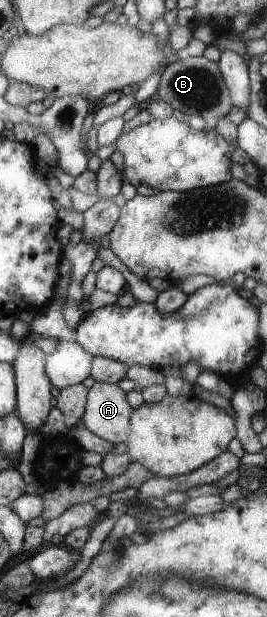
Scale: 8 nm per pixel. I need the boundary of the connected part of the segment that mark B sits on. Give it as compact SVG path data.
M204 57L179 58L172 62L161 76L161 83L154 96L172 107L175 113L190 116L202 116L208 122L210 129L217 129L218 120L228 116L232 110L230 90L222 77L218 62L212 62Z

